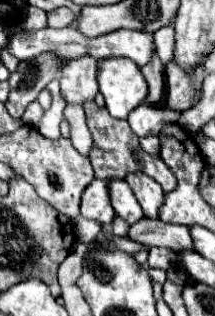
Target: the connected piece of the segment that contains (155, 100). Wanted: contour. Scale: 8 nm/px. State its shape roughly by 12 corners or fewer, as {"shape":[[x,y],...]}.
{"shape":[[161,59],[141,69],[149,83],[147,105],[163,107],[165,73]]}

